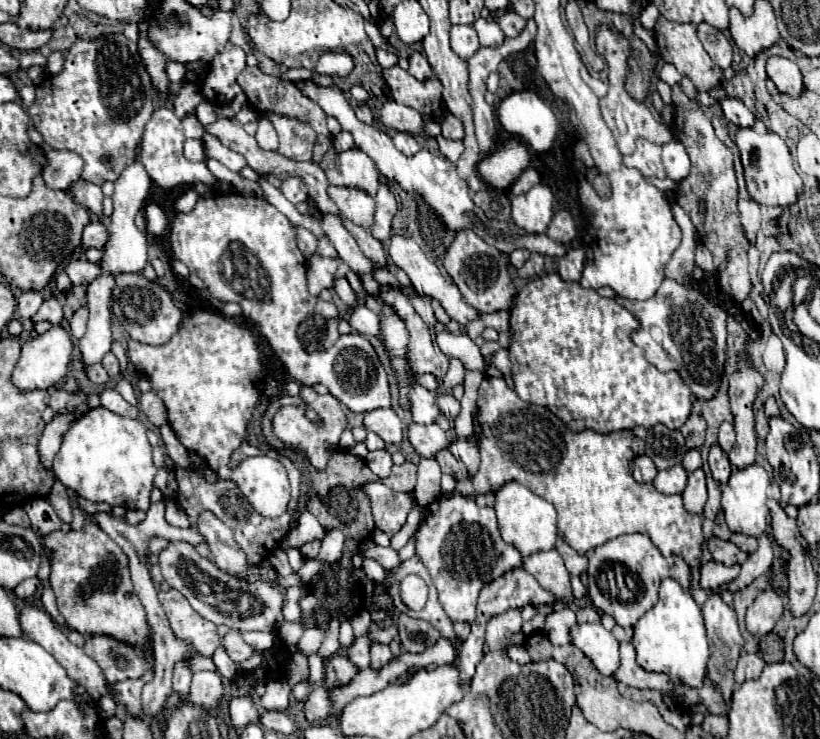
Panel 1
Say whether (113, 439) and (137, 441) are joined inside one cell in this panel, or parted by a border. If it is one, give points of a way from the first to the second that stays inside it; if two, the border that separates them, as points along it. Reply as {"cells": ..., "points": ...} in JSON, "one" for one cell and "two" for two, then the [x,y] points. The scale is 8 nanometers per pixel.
{"cells":"one","points":[[125,440]]}

